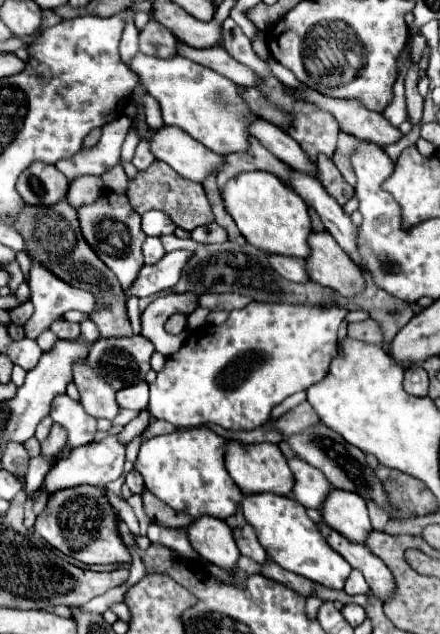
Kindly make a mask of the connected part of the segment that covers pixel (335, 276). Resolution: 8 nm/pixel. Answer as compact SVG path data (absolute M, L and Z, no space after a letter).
M311 233L309 235L311 255L307 257L309 277L329 287L343 297L355 297L365 291L365 277L357 265L349 259L349 255L329 237L329 233Z

